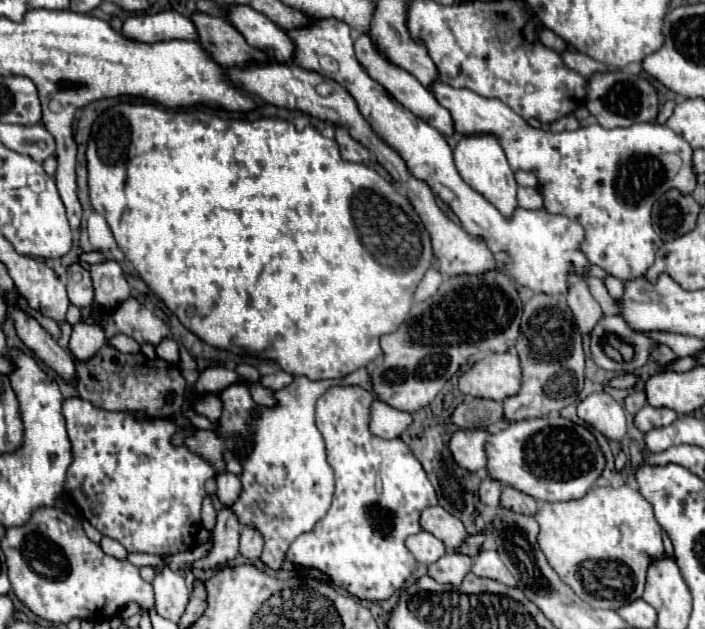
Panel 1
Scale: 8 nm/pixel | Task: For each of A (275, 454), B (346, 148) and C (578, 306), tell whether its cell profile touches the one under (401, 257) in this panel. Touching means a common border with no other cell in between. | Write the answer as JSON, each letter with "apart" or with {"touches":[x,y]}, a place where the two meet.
{"A":{"touches":[330,378]},"B":{"touches":[342,157]},"C":"apart"}

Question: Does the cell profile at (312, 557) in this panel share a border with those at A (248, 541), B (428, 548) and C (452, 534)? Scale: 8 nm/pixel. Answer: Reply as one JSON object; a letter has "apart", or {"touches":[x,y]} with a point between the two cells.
{"A":"apart","B":{"touches":[408,547]},"C":{"touches":[422,511]}}

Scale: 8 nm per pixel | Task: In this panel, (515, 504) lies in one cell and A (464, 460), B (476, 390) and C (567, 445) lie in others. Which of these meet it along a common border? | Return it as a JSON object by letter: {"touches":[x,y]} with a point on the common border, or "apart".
{"A":"apart","B":"apart","C":{"touches":[521,491]}}

